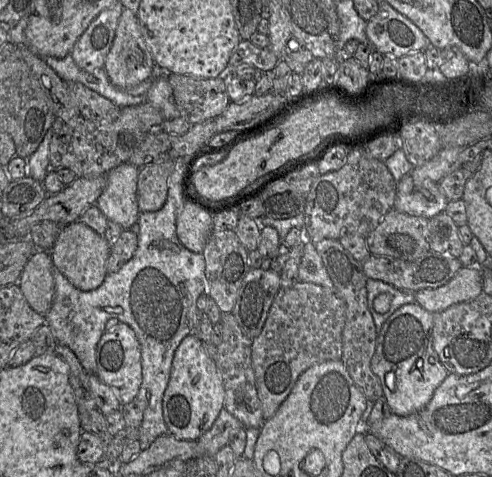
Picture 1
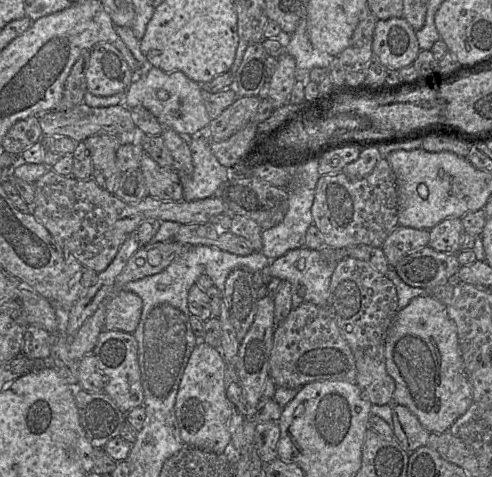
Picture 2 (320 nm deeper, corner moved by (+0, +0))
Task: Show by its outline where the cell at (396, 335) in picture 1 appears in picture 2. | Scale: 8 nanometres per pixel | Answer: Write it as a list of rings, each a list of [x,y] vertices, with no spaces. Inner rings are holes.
[[[431,295],[416,297],[405,308],[398,310],[386,336],[385,361],[387,373],[395,382],[393,403],[407,407],[430,433],[448,431],[473,402],[472,387],[464,369],[456,324],[449,318],[446,306]]]

